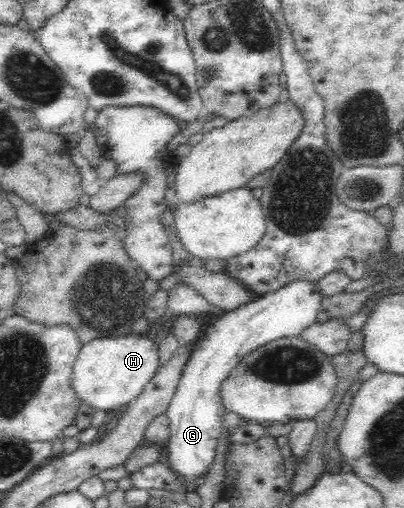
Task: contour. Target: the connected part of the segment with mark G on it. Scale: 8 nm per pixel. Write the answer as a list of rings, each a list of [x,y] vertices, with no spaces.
[[[296,279],[277,291],[259,296],[256,301],[213,316],[214,323],[207,328],[205,336],[196,341],[166,409],[170,427],[170,436],[165,443],[167,459],[178,477],[191,483],[211,469],[215,461],[217,440],[221,437],[222,421],[227,412],[219,397],[221,383],[247,353],[275,339],[300,336],[304,329],[311,327],[320,312],[323,296],[316,282]]]

